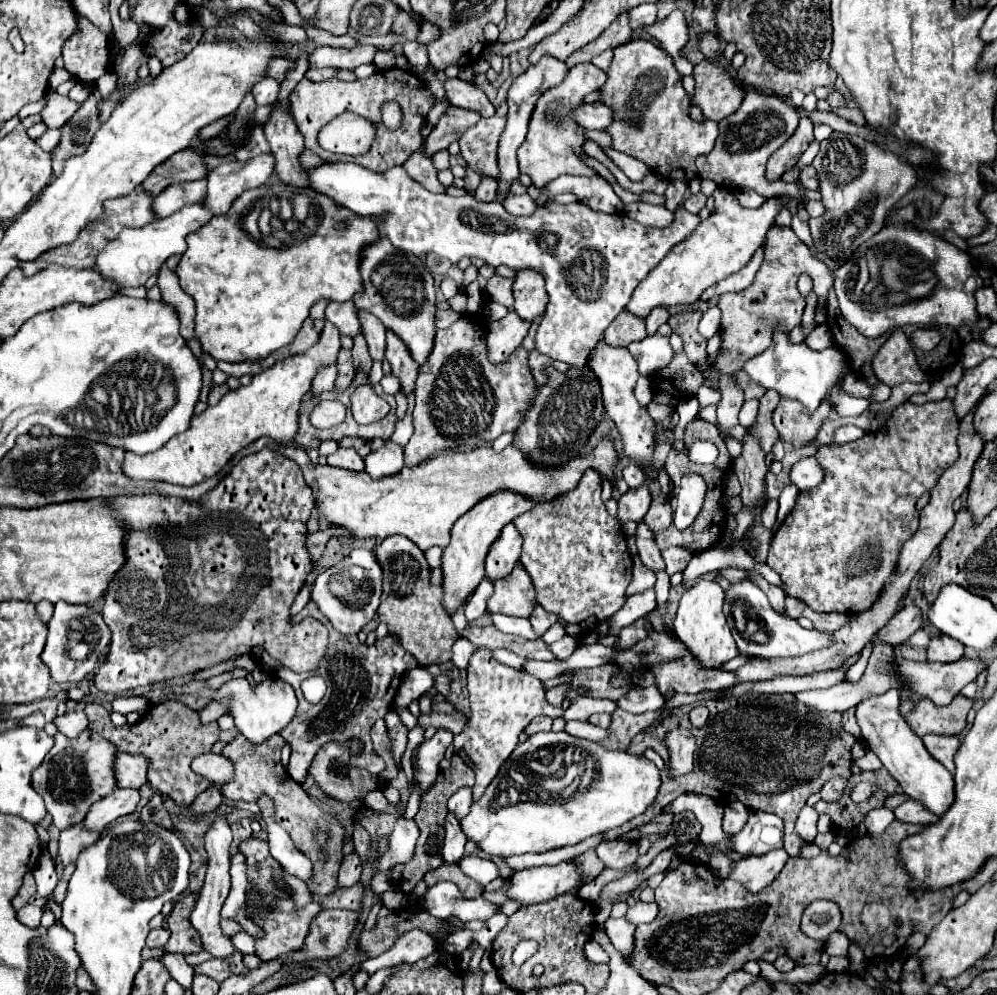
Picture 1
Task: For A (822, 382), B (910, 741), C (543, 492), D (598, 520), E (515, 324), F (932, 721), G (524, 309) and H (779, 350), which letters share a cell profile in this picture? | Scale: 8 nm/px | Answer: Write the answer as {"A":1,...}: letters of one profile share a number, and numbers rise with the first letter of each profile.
{"A":1,"B":2,"C":3,"D":4,"E":5,"F":6,"G":7,"H":1}

